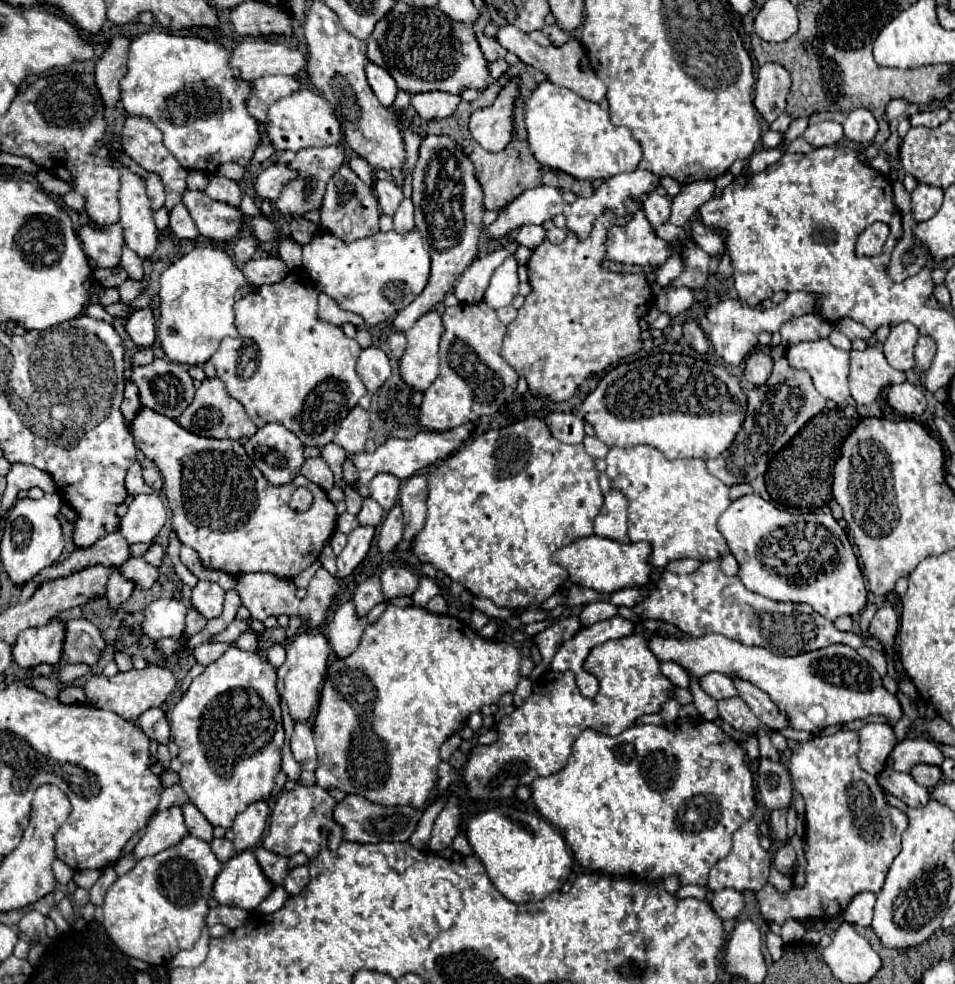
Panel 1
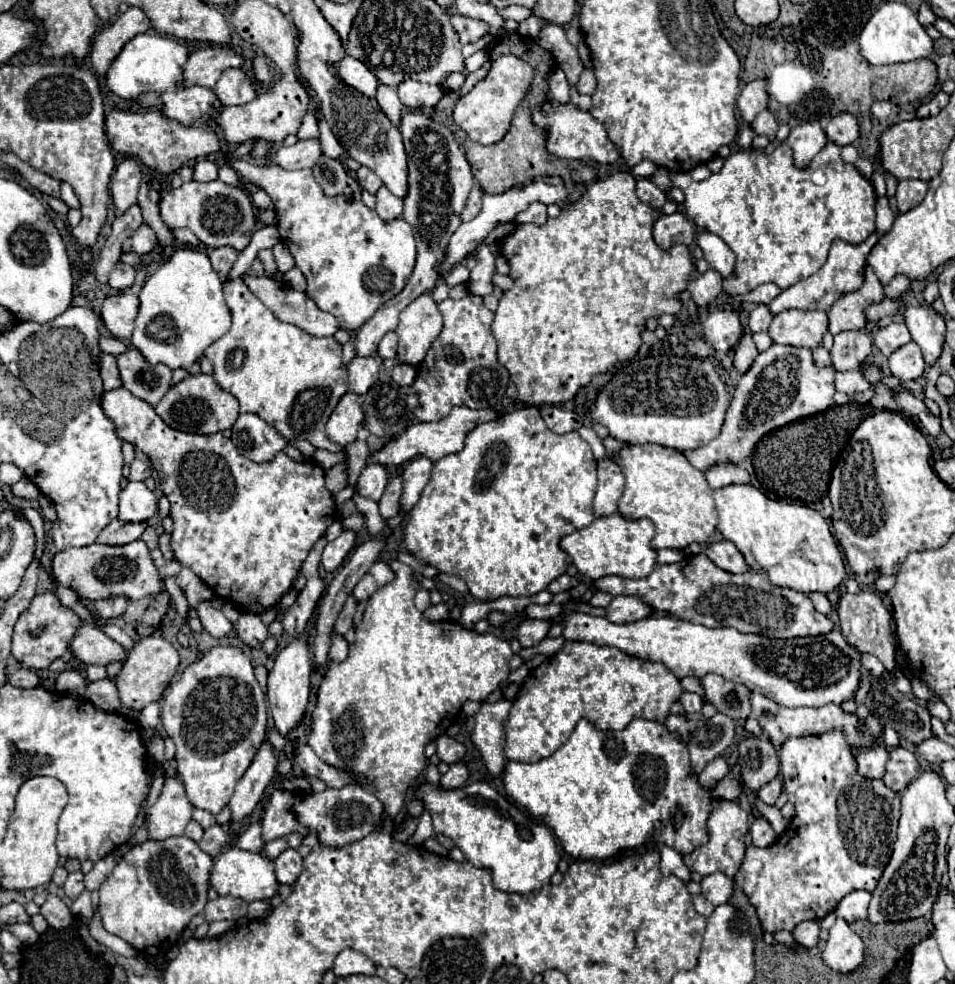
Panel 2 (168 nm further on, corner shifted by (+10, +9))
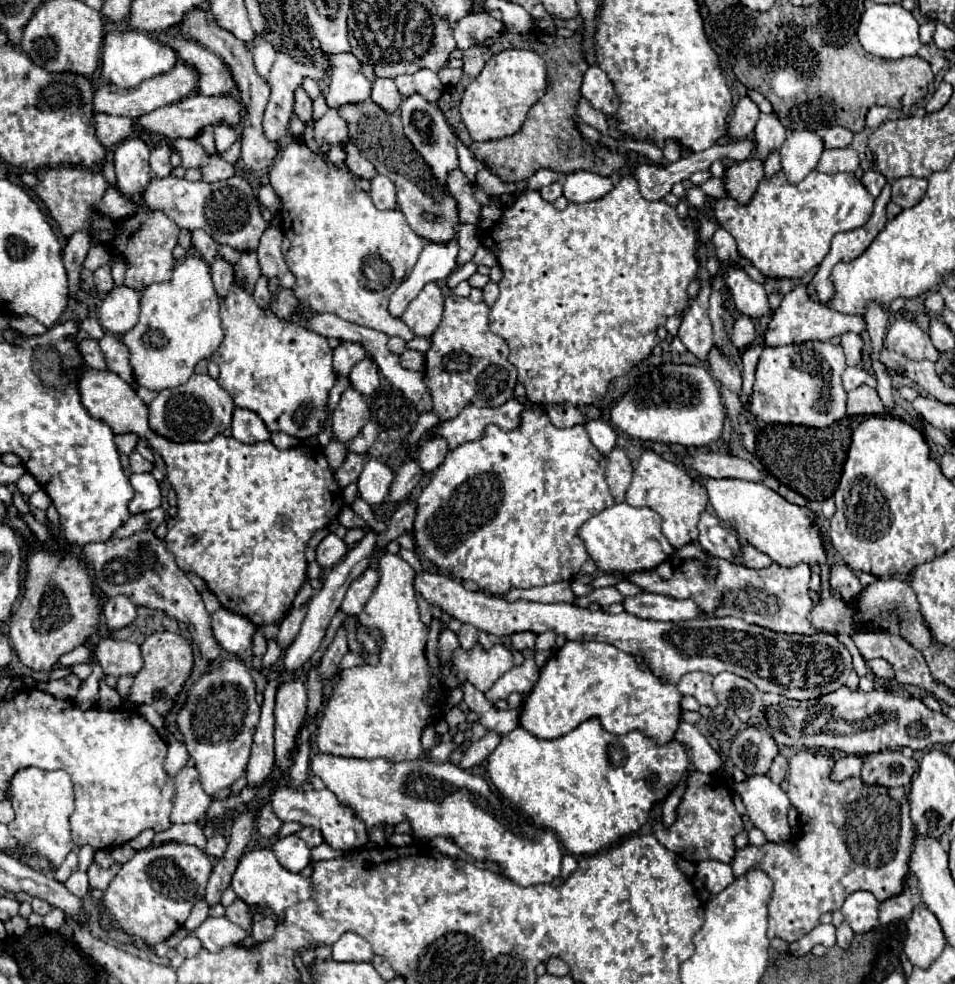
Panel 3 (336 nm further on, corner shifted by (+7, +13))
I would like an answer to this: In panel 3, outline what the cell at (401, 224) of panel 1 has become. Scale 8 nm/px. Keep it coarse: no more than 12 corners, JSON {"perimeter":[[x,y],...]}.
{"perimeter":[[385,175],[371,181],[377,209],[395,209],[395,185]]}

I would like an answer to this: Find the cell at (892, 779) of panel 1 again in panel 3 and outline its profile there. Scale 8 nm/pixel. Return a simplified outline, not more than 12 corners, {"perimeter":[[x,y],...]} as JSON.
{"perimeter":[[845,755],[833,767],[833,781],[859,777],[861,755]]}

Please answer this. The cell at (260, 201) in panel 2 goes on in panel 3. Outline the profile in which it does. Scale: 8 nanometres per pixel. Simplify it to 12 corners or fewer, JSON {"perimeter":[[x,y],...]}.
{"perimeter":[[263,185],[259,201],[263,207],[277,215],[281,209],[277,193],[271,185]]}

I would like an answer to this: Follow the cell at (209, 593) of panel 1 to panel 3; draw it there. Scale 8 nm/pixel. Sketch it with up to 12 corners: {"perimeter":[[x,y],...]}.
{"perimeter":[[221,607],[211,615],[213,635],[227,653],[251,655],[255,625]]}

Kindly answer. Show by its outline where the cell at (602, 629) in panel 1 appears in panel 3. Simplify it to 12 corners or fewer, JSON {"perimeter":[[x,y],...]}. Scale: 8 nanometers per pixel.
{"perimeter":[[655,593],[625,597],[631,615],[683,621],[703,615],[689,599]]}

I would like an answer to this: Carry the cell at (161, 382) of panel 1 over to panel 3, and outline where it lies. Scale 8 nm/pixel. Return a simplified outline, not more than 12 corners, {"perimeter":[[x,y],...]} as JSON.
{"perimeter":[[113,333],[99,341],[109,371],[137,387],[131,353]]}

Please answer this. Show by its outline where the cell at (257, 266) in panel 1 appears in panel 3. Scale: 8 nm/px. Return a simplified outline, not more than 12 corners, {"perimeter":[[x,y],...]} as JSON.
{"perimeter":[[261,275],[255,283],[253,297],[257,305],[269,309],[271,293],[267,277]]}

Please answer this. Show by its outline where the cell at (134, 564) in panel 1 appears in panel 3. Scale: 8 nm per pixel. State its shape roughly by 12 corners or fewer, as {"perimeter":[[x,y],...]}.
{"perimeter":[[151,531],[83,547],[95,585],[189,625],[219,657],[203,599]]}

